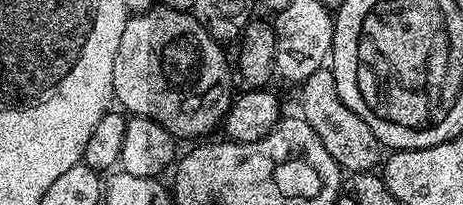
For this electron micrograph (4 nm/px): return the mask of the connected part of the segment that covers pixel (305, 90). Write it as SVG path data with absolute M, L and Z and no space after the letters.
M325 67L314 71L314 75L303 81L299 89L299 116L303 117L306 123L310 123L310 127L314 127L318 139L322 139L322 147L330 151L330 155L339 163L341 170L349 174L373 172L382 161L380 141L374 135L374 131L370 131L370 127L366 127L366 123L358 119L358 115L354 115L354 111L350 111L346 103L342 103L338 95L338 83L334 83L331 68Z

